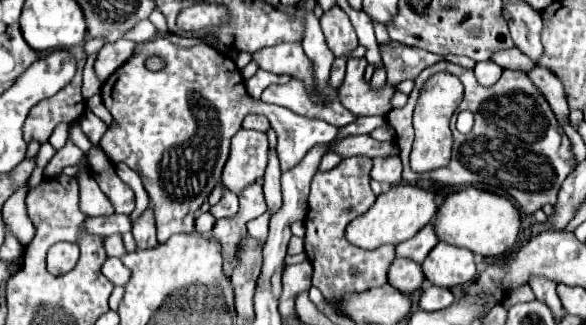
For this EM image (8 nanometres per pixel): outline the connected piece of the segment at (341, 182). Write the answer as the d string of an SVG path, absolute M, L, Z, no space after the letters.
M351 156L349 160L337 164L333 170L317 172L311 182L309 210L305 216L305 254L313 264L313 286L317 286L325 300L331 304L337 302L343 294L383 286L387 282L387 268L395 258L395 246L363 250L349 244L345 238L345 226L357 216L365 214L375 202L375 194L369 186L371 166L371 158Z

